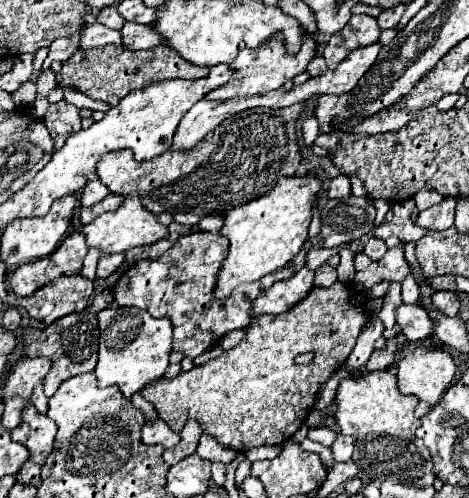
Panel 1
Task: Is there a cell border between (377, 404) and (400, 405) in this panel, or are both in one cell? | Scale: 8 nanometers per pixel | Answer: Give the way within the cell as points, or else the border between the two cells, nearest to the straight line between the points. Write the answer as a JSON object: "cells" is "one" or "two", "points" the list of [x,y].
{"cells":"one","points":[[388,405]]}

